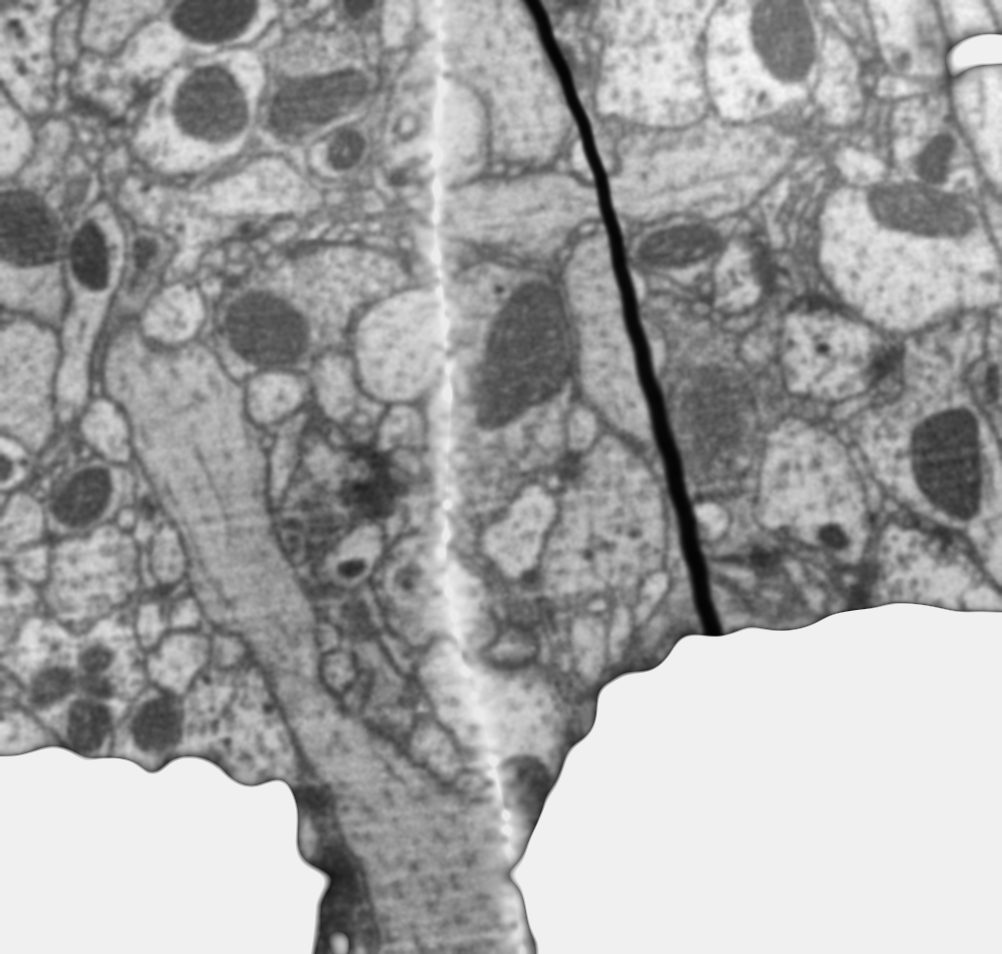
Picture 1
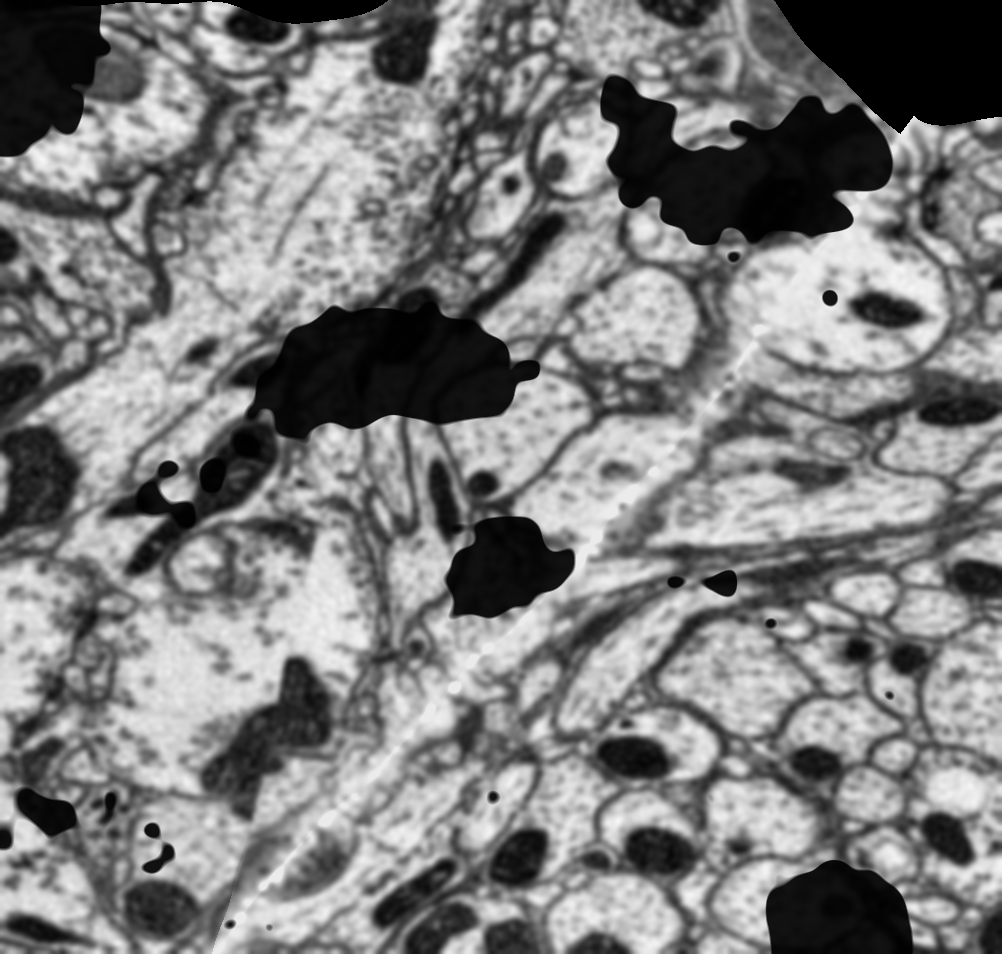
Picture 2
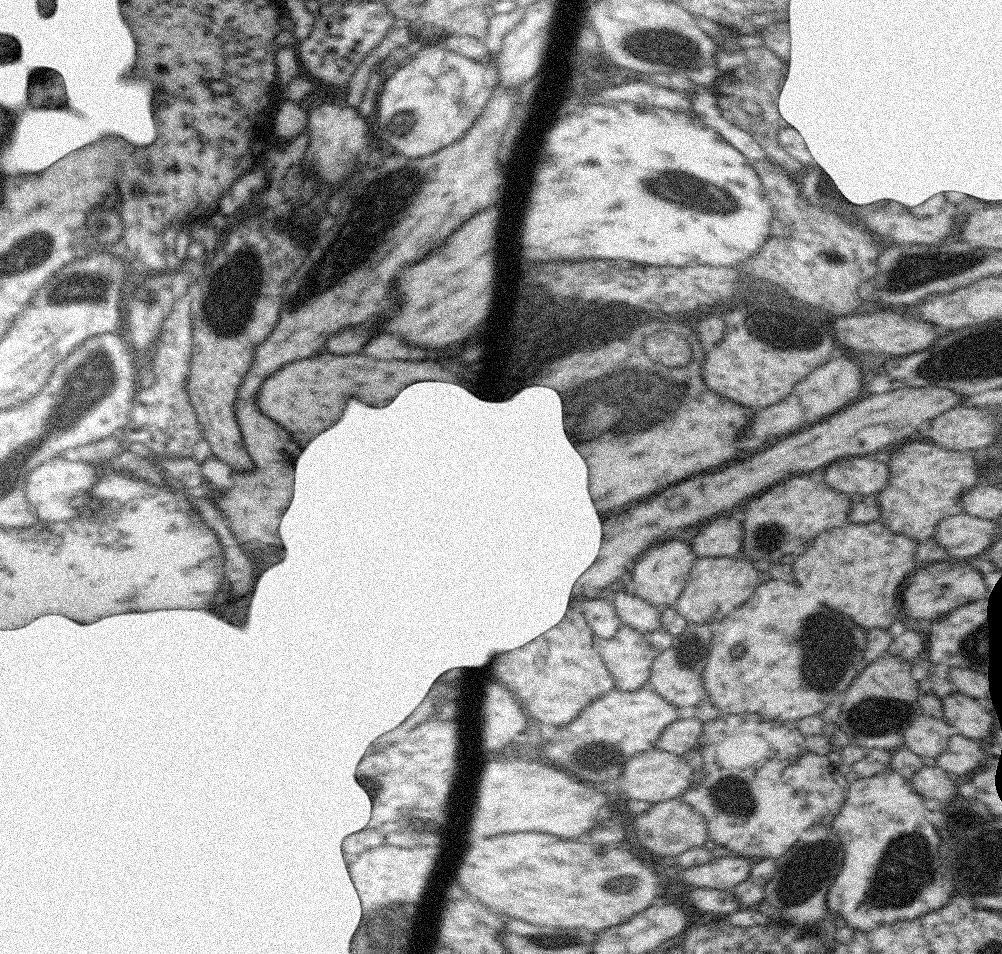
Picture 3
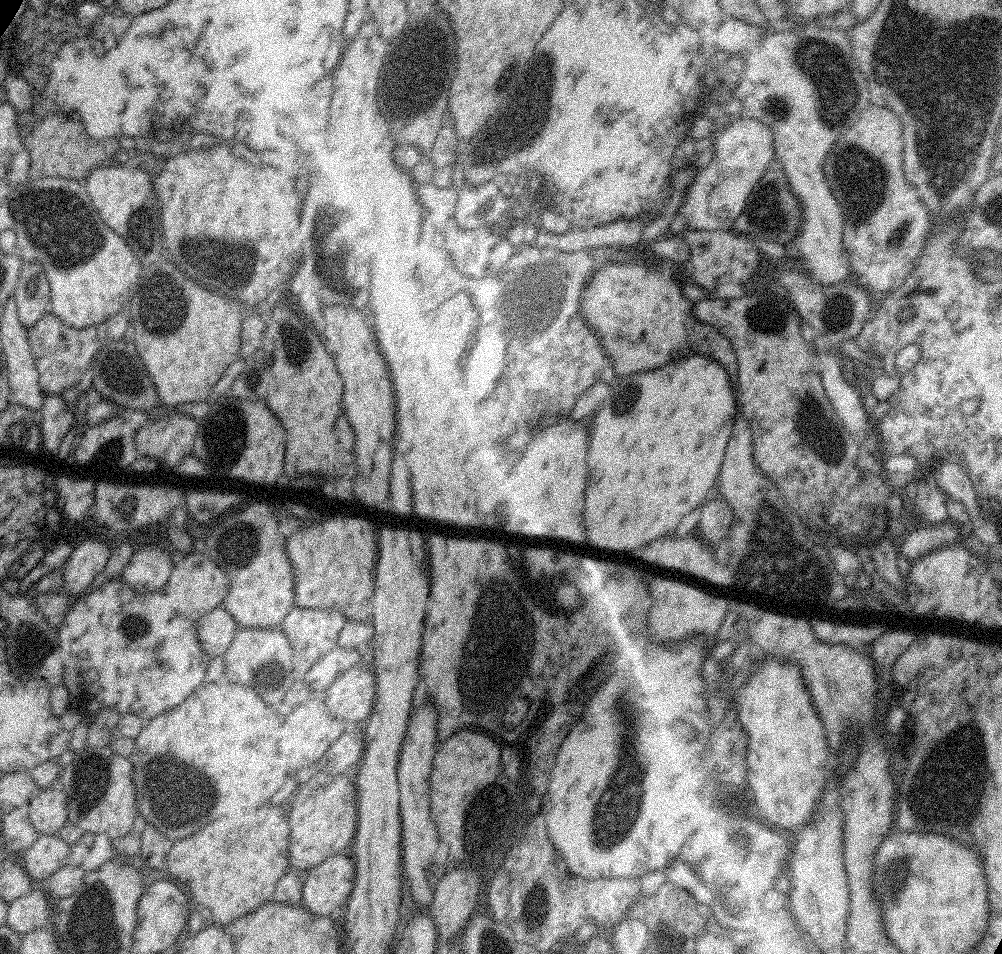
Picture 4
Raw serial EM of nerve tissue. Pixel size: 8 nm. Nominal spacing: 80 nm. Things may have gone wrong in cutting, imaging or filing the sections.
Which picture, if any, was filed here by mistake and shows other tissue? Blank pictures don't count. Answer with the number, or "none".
1

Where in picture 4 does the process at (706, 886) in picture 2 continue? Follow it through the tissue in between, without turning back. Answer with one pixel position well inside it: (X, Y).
(170, 440)

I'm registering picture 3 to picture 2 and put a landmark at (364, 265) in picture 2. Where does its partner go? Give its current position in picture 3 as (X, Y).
(208, 160)

